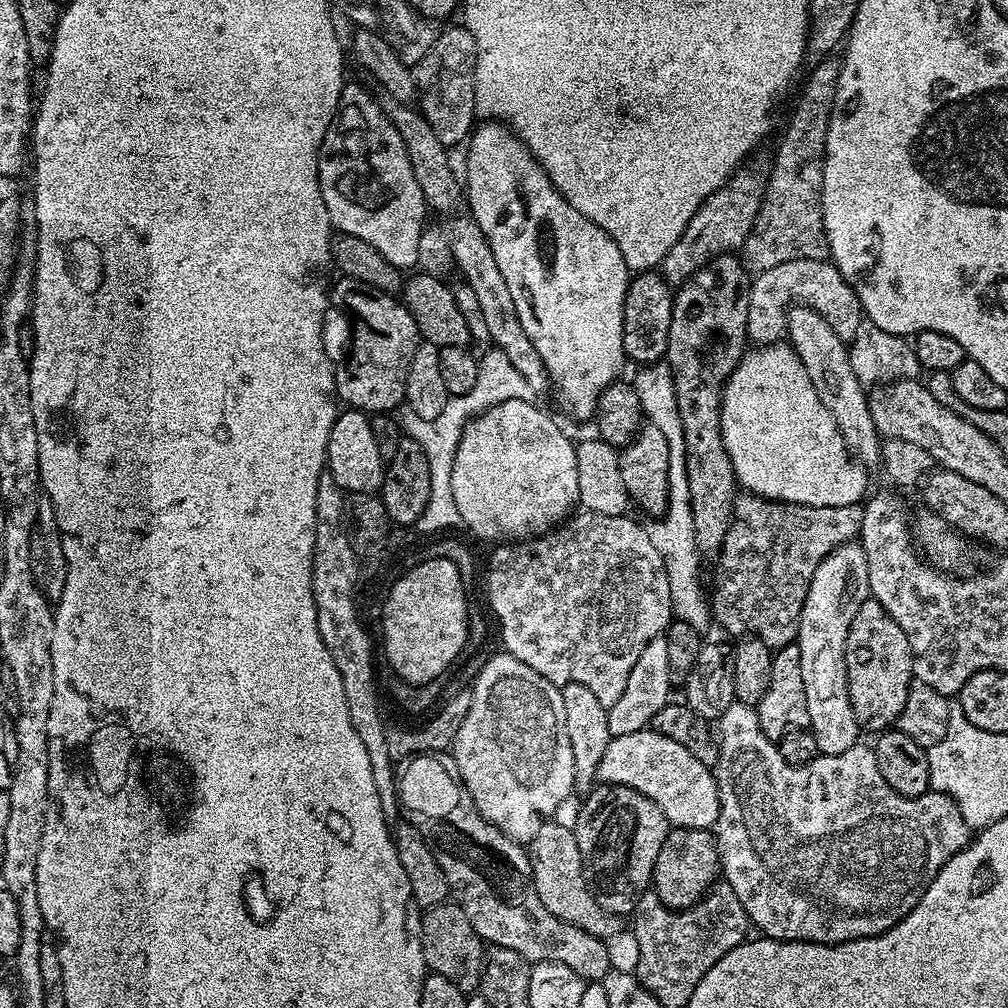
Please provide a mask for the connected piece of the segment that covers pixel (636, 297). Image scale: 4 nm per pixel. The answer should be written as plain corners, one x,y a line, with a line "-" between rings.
649,270
633,275
628,281
626,302
622,310
622,346
633,365
643,366
661,361
668,351
670,314
674,292
659,271

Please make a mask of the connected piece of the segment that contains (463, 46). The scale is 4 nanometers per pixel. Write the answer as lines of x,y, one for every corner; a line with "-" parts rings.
463,26
448,28
437,35
434,46
412,68
418,93
418,108
430,122
430,130
438,134
438,142
446,146
463,145
478,120
476,111
476,47
474,34

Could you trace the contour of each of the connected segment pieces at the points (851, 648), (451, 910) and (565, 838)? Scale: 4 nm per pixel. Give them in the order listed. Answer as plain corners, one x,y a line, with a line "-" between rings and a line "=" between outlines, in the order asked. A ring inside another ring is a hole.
869,599
858,606
854,622
850,622
850,634
846,638
846,676
848,697
854,710
854,719
861,729
879,734
891,729
906,706
906,694
914,679
912,651
908,635
886,614
877,600
=
445,902
427,909
420,918
420,937
422,938
422,954
429,973
437,972
442,978
450,978
458,990
472,994
480,987
484,976
485,941
470,926
470,918
455,902
=
556,818
545,819
538,826
534,838
527,841
526,851
532,867
532,885
542,898
542,906
562,922
586,930
601,938
616,936
620,932
621,917
598,906
594,894
588,888
582,866
582,854
578,850
578,838
571,827
559,824

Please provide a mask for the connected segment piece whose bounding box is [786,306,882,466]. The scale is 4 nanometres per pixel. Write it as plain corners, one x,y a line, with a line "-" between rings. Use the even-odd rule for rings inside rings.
793,306
788,309
786,336
802,366
806,366
806,374
810,374
810,382
814,382
814,388
818,390
822,406
826,406
826,410
830,410
830,414
836,419
836,425
840,427
847,447
857,459
868,458
874,466
879,465
882,437
870,414
869,393
850,366
849,345
841,336
834,334
834,326
830,326
830,322
822,318
822,314
807,306

